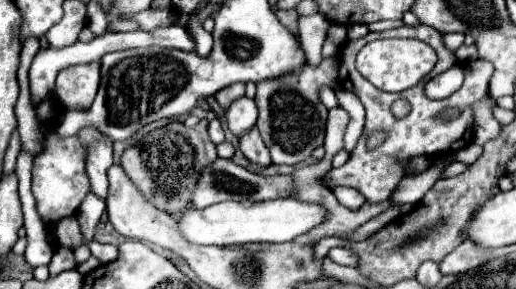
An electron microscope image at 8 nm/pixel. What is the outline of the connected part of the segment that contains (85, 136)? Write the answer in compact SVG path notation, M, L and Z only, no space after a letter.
M85 126L77 132L77 138L87 148L87 174L91 180L91 190L99 196L107 196L107 168L113 164L113 142L111 138L97 130L95 126Z

